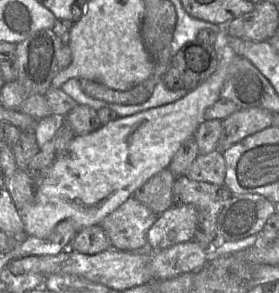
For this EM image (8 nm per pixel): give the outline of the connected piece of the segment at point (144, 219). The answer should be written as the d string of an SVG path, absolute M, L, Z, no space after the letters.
M131 196L99 225L107 234L112 249L142 251L148 250L147 233L158 216Z

